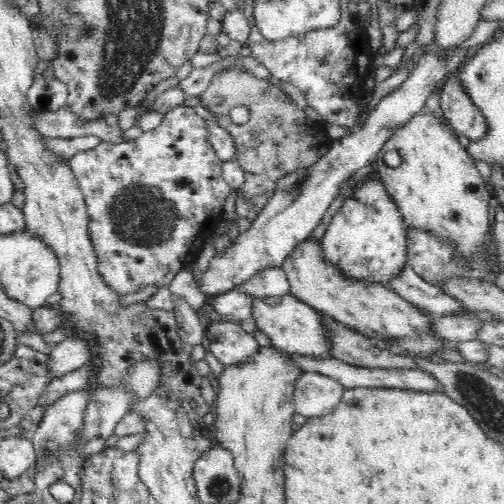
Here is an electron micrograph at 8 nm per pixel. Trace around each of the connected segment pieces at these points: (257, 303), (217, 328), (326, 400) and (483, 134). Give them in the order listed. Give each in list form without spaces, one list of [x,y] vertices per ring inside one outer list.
[[[240,289],[250,301],[251,316],[254,318],[258,329],[266,334],[272,342],[272,345],[298,354],[308,354],[314,356],[328,357],[327,346],[325,346],[326,337],[321,331],[322,317],[320,313],[312,306],[302,302],[295,294],[290,292],[280,296],[255,295],[248,293],[246,289]]]
[[[211,322],[206,329],[205,343],[225,367],[242,365],[243,362],[258,354],[261,349],[254,333],[247,332],[241,325],[234,322]]]
[[[305,372],[294,381],[292,402],[295,412],[306,418],[331,413],[345,388],[329,376]]]
[[[448,75],[440,87],[440,105],[450,128],[468,142],[483,141],[490,134],[490,125],[484,113],[462,93],[456,75]]]

